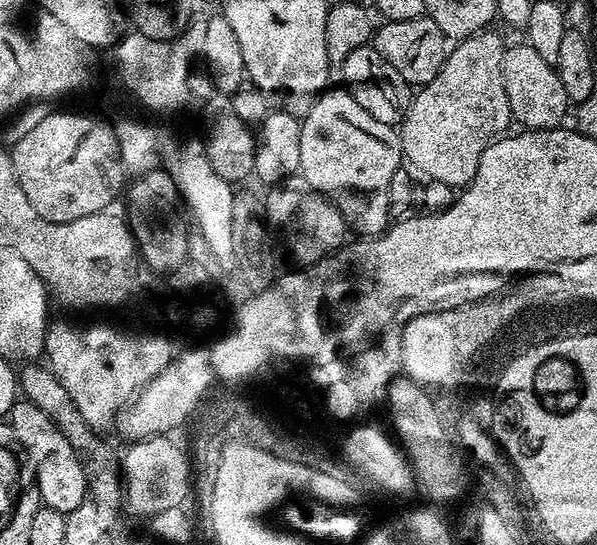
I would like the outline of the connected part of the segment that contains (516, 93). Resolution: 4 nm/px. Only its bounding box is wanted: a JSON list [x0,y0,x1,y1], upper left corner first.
[503,42,571,130]

